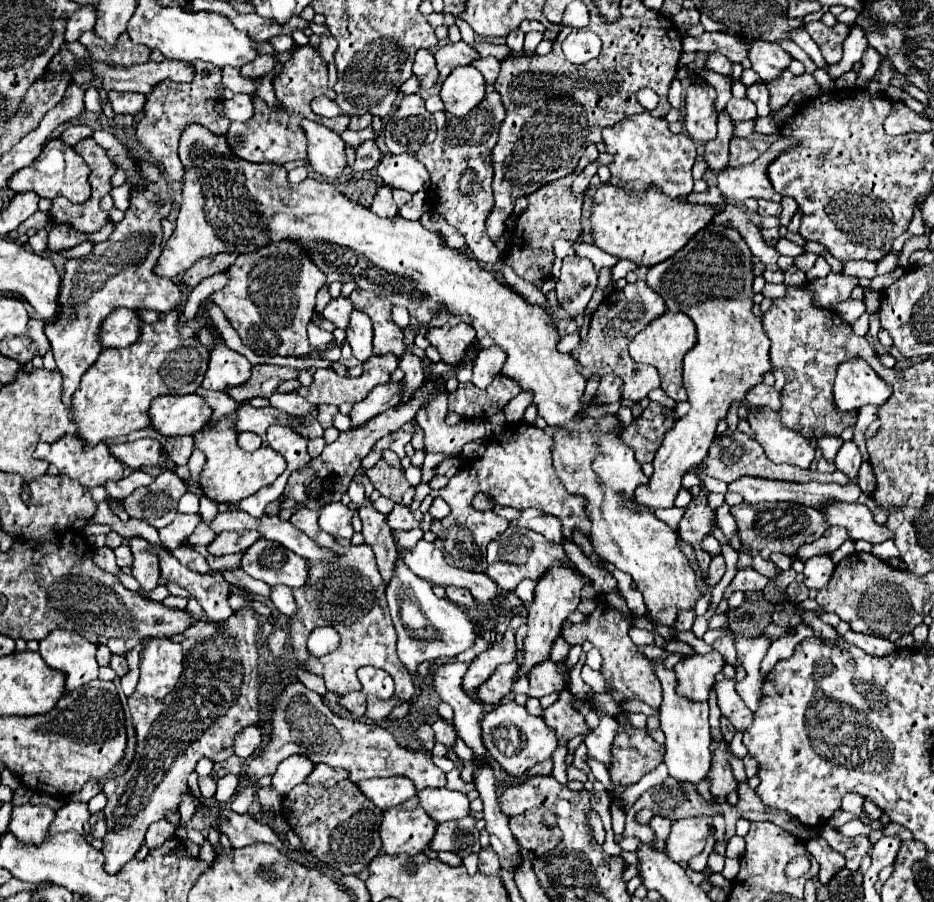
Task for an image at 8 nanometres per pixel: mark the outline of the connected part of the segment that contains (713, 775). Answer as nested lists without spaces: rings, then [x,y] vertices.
[[[712,739],[712,769],[708,771],[708,779],[712,781],[710,793],[716,797],[726,797],[726,793],[738,787],[728,763],[728,745],[724,741],[716,743]]]

